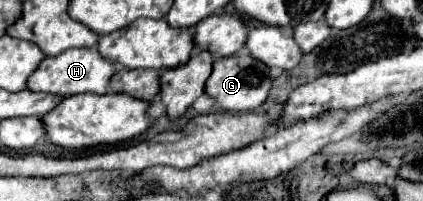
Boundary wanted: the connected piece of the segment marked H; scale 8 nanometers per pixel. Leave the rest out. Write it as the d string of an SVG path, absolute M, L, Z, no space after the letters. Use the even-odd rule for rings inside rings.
M69 49L57 57L45 57L45 61L39 65L37 73L29 77L29 89L31 91L43 91L43 93L55 93L55 95L75 95L75 93L107 93L109 91L109 79L115 73L115 63L105 59L99 49Z

